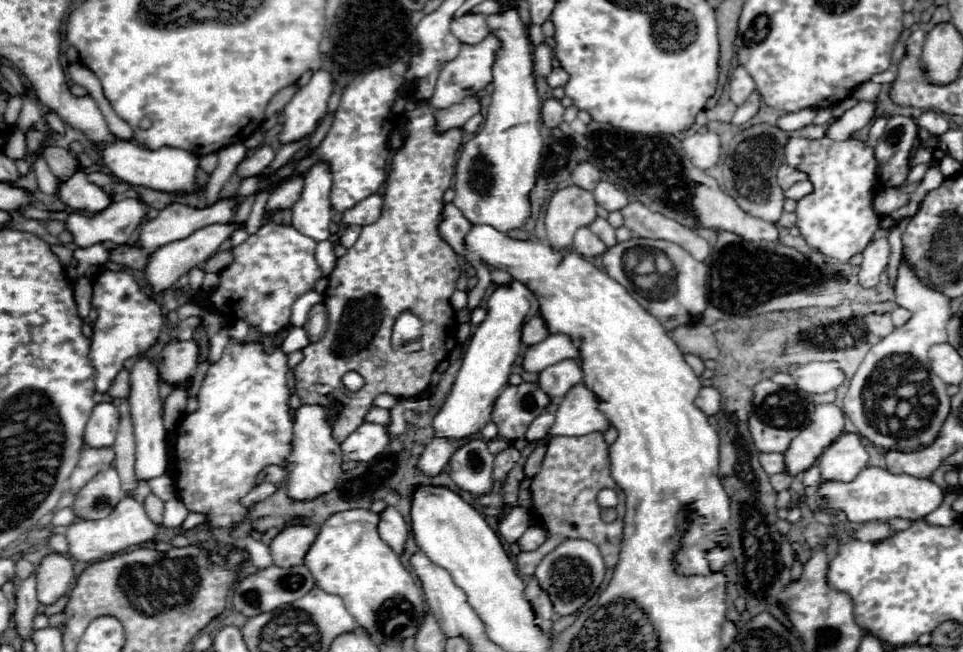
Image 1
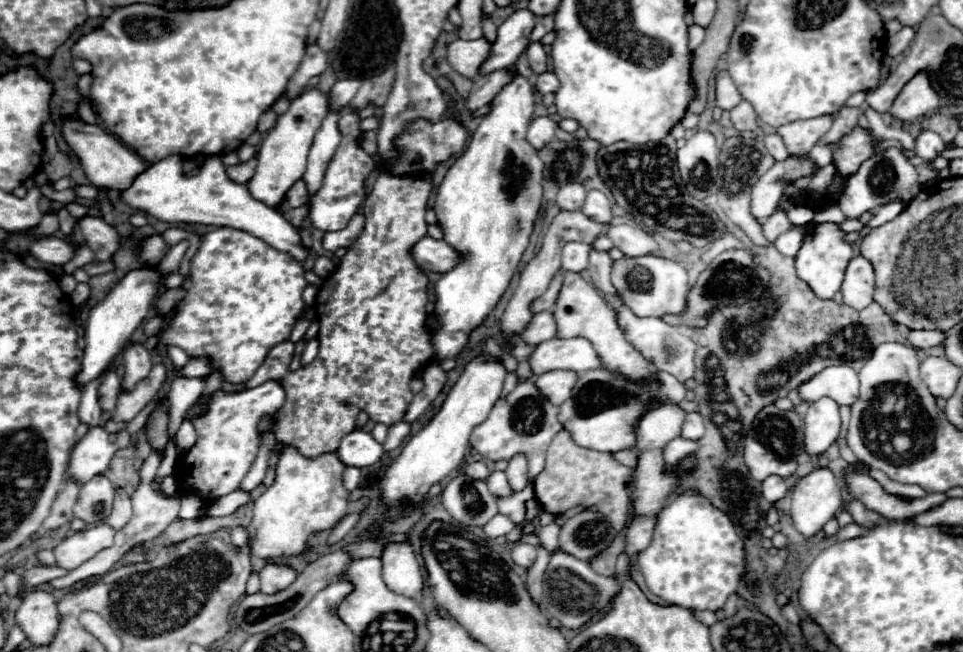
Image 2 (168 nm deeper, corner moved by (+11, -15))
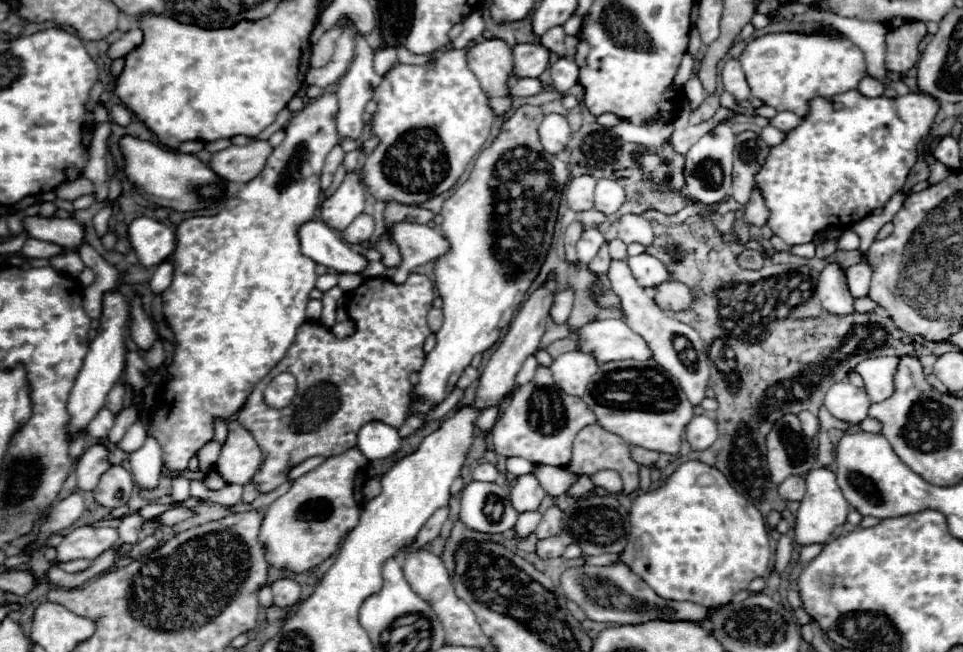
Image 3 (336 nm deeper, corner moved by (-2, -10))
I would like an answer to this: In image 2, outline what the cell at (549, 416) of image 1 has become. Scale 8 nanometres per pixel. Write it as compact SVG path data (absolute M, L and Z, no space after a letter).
M524 453L514 455L514 457L508 461L506 475L508 475L508 481L510 481L512 491L524 489L526 483L528 483L528 457L526 457Z

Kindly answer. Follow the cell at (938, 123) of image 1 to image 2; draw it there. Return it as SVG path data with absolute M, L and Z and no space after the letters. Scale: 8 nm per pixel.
M922 131L916 137L916 155L922 157L924 161L938 157L944 149L946 149L946 143L940 139L940 135L936 135L932 131Z

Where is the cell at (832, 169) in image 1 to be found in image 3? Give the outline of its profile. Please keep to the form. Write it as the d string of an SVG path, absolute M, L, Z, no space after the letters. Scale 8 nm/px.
M827 264L825 270L819 274L817 294L819 294L821 306L835 316L847 316L855 312L853 296L847 290L845 274L837 264Z

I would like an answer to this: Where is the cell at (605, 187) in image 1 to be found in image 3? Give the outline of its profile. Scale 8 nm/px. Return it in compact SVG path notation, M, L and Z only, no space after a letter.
M597 180L595 188L595 210L613 214L625 202L625 190L615 180Z

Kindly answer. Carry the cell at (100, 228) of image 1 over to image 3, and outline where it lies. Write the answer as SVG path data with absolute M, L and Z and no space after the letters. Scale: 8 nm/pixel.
M29 238L23 248L21 248L21 254L25 258L51 258L51 256L57 256L63 248L61 246L51 246L49 242L39 242L35 238Z

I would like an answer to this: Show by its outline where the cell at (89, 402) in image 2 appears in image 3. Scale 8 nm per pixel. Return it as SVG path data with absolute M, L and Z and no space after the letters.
M103 408L103 410L95 416L95 420L91 420L91 426L87 428L87 434L93 436L93 438L97 438L97 440L107 438L107 434L109 434L109 430L111 430L111 426L113 426L113 420L115 420L115 416L113 416L107 408Z

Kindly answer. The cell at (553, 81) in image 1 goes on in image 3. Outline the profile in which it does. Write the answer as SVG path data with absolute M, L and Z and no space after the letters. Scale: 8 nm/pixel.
M559 58L557 62L551 64L551 78L553 78L553 86L559 92L569 90L573 84L577 84L579 80L579 66L575 64L575 60L571 58Z

